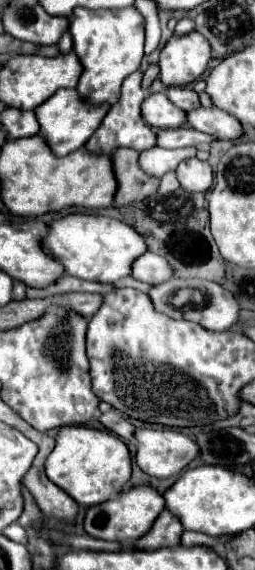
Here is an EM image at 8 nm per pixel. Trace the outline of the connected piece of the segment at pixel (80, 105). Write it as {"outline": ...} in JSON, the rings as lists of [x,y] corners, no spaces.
{"outline":[[[61,89],[51,99],[47,99],[43,105],[39,105],[35,109],[35,115],[41,125],[39,133],[43,133],[45,141],[53,149],[53,153],[59,157],[65,157],[65,155],[81,149],[85,145],[85,141],[89,141],[89,137],[101,125],[107,111],[109,111],[109,103],[91,105],[75,89]]]}

